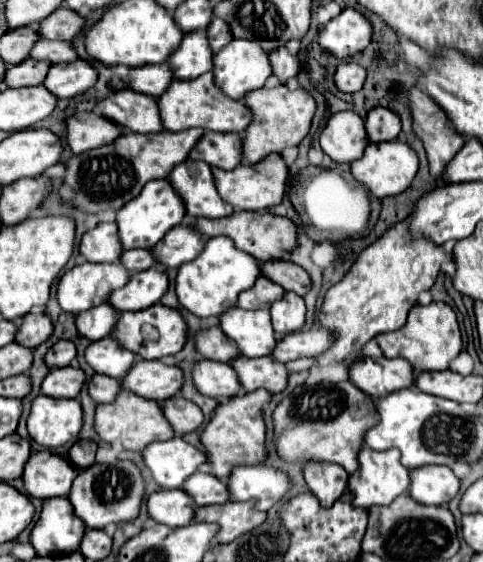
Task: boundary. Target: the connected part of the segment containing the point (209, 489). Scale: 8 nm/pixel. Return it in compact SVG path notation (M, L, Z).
M193 473L185 483L183 483L183 491L187 495L191 495L193 503L197 507L203 505L213 505L213 503L227 503L229 501L229 493L227 493L227 485L221 483L217 477L209 475L209 473Z

